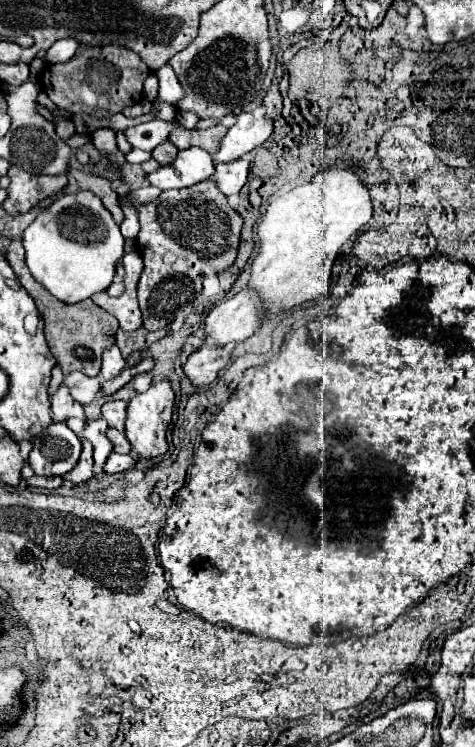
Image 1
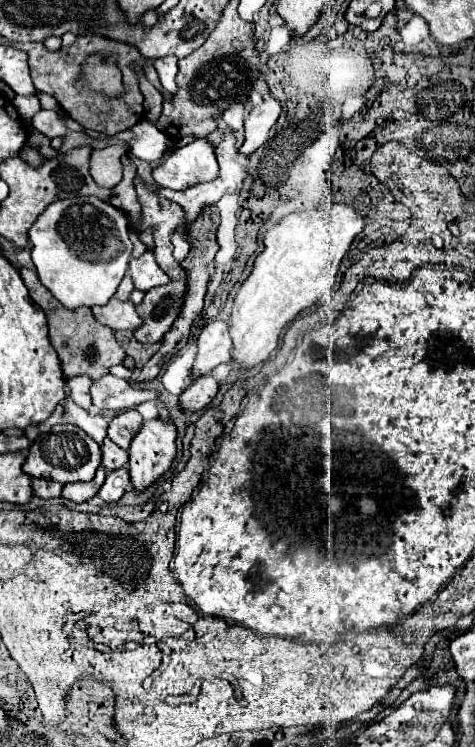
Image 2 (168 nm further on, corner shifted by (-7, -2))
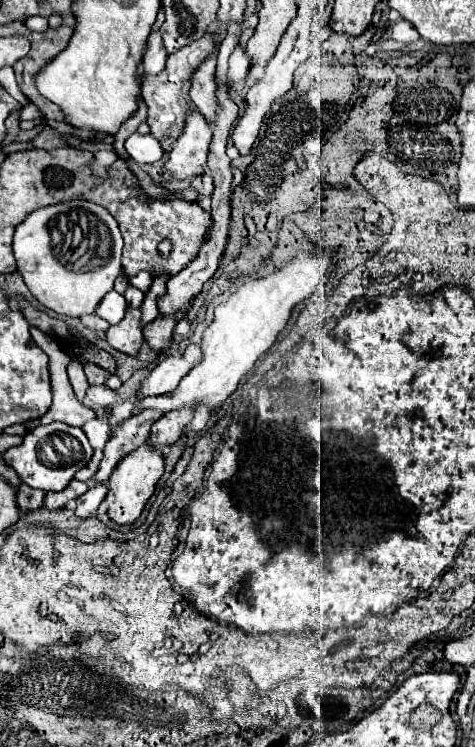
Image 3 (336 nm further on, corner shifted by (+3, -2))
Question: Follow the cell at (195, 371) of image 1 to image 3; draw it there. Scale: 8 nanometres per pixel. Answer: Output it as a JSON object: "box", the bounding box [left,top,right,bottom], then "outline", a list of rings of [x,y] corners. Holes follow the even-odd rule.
{"box":[149,410,193,450],"outline":[[[177,410],[177,412],[167,412],[165,418],[157,420],[157,424],[153,424],[151,436],[149,436],[149,446],[163,450],[171,444],[175,444],[181,434],[185,424],[189,424],[193,418],[193,410]]]}

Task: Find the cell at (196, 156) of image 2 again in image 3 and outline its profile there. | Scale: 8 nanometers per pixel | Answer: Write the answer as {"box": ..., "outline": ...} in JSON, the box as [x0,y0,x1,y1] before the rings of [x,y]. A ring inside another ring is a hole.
{"box":[165,110,211,180],"outline":[[[189,110],[183,134],[175,140],[165,168],[171,170],[177,180],[203,174],[205,172],[203,166],[209,154],[209,142],[211,142],[211,124],[199,110]]]}

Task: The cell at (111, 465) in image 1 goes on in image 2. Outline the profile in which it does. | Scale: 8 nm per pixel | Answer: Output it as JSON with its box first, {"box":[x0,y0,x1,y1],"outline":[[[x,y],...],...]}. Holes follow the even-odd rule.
{"box":[97,468,131,502],"outline":[[[117,468],[107,474],[107,480],[101,486],[101,490],[97,492],[97,496],[103,502],[117,502],[129,486],[131,486],[131,478],[129,478],[127,468]]]}

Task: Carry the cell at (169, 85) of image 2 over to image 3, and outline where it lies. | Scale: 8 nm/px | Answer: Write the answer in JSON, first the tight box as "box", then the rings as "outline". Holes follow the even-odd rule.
{"box":[143,30,167,74],"outline":[[[155,30],[155,32],[149,34],[147,46],[149,48],[147,48],[147,54],[143,58],[145,74],[159,74],[165,68],[165,58],[167,58],[167,52],[165,52],[165,46],[163,46],[159,30]]]}

